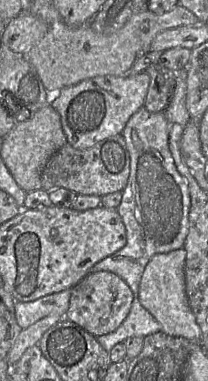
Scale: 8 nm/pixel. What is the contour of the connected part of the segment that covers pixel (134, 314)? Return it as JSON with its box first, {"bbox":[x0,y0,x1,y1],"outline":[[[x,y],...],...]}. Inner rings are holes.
{"bbox":[90,107,189,351],"outline":[[[144,107],[134,113],[122,132],[130,155],[130,175],[117,211],[126,228],[127,243],[119,251],[96,263],[90,273],[110,271],[117,274],[130,287],[133,302],[128,316],[115,331],[97,337],[107,351],[130,337],[146,337],[162,331],[161,324],[140,303],[139,287],[151,258],[183,248],[189,232],[189,186],[175,165],[169,149],[169,135],[170,124],[164,111],[152,113]]]}

